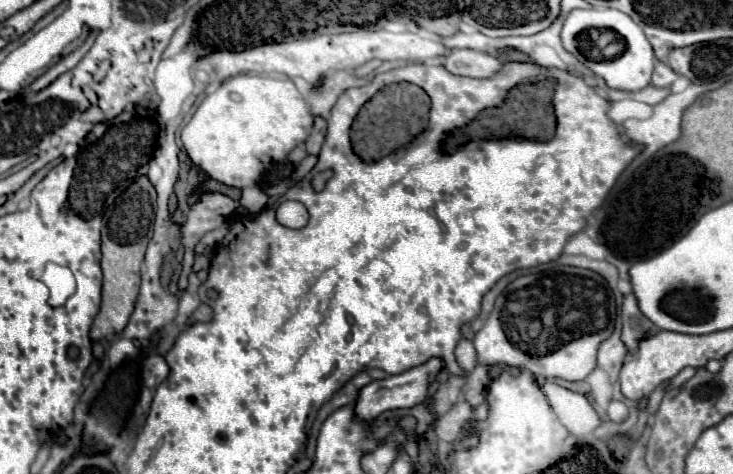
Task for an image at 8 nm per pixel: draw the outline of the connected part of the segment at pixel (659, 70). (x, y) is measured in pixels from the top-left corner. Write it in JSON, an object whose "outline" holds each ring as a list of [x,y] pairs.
{"outline":[[[657,62],[657,64],[655,64],[653,78],[651,78],[651,84],[653,84],[653,86],[671,86],[677,78],[679,78],[679,74],[677,74],[669,64]]]}

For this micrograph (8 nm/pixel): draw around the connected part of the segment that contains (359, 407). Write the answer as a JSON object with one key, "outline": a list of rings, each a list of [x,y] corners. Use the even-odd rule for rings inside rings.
{"outline":[[[429,360],[429,362],[421,364],[421,366],[405,370],[401,374],[387,376],[385,380],[373,380],[371,384],[363,386],[359,390],[357,400],[355,400],[355,418],[361,420],[361,422],[369,422],[369,420],[377,418],[383,412],[407,410],[407,408],[413,408],[415,404],[423,402],[425,396],[427,396],[427,386],[429,386],[431,380],[435,380],[435,376],[441,370],[441,366],[443,366],[443,360]]]}

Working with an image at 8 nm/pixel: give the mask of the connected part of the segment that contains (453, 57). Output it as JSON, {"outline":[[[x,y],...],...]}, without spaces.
{"outline":[[[451,50],[451,54],[445,58],[443,66],[457,76],[469,76],[469,78],[489,78],[497,70],[501,70],[501,62],[495,56],[477,52],[477,50]]]}

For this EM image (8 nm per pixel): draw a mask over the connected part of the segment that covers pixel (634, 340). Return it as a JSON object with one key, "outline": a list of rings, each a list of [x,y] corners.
{"outline":[[[627,294],[623,300],[621,318],[623,318],[623,336],[621,338],[627,346],[627,350],[635,352],[637,344],[655,332],[655,324],[641,314],[641,310],[637,306],[637,298],[633,294]]]}

